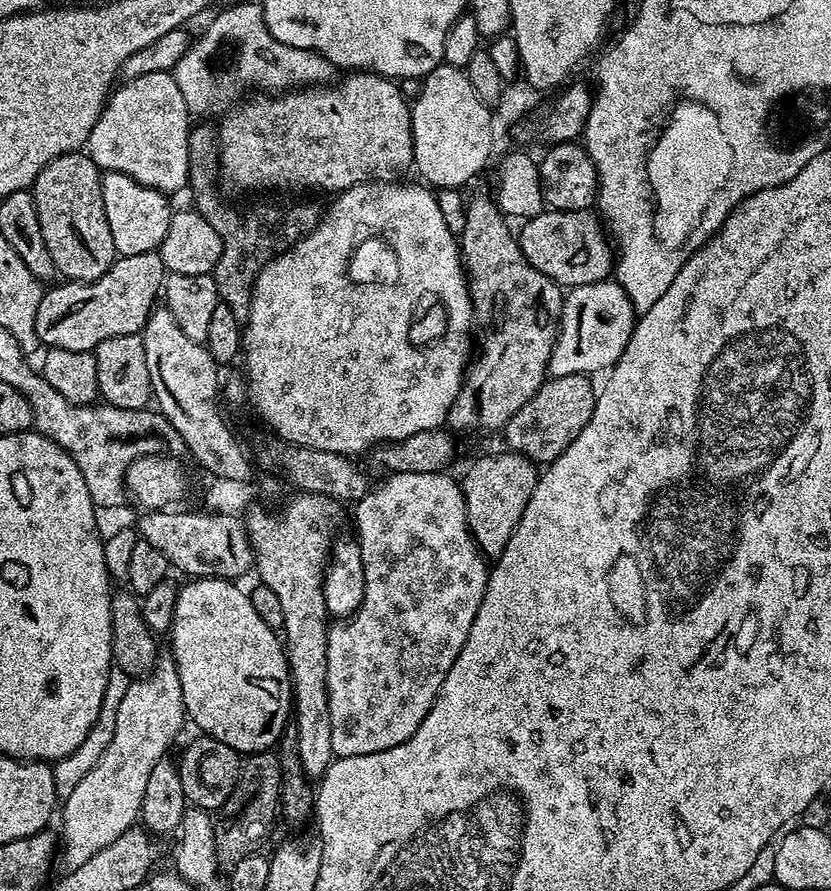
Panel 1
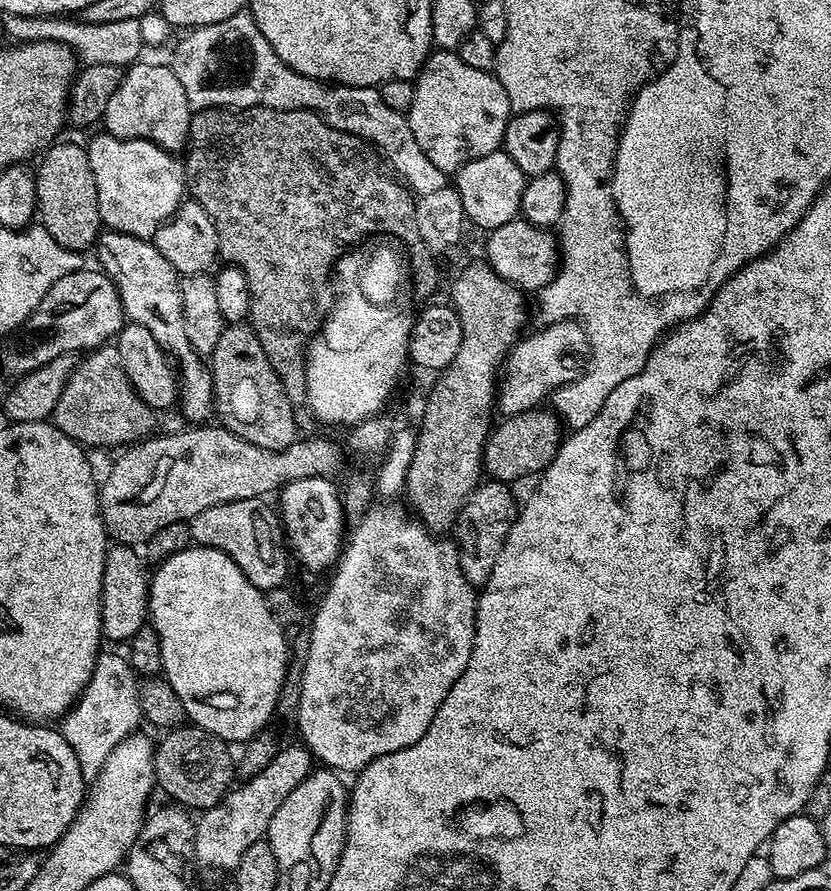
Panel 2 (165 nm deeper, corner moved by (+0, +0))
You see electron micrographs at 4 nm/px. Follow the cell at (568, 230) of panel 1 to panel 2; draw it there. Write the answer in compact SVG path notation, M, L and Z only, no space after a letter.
M517 218L506 222L506 226L498 226L487 233L488 241L484 244L486 263L506 282L510 282L514 287L520 289L525 294L539 293L556 277L556 269L560 267L560 250L558 240L547 228L535 228L523 218Z

